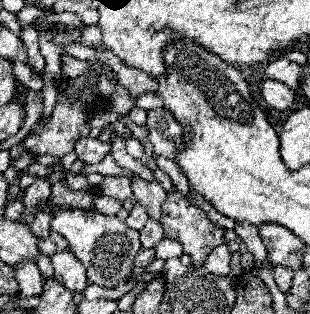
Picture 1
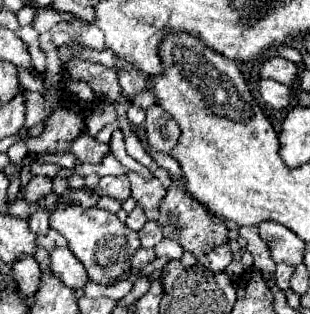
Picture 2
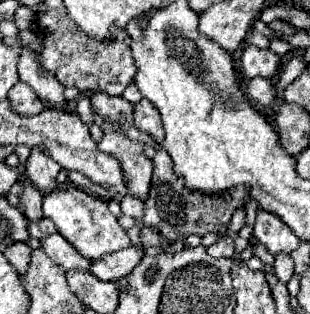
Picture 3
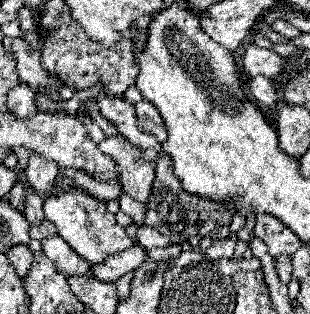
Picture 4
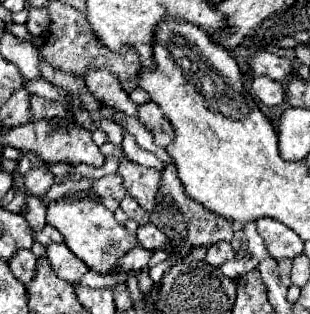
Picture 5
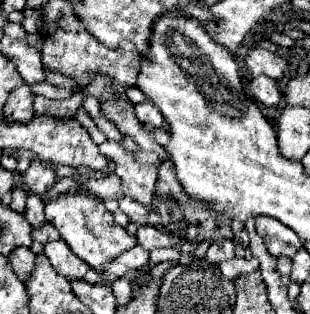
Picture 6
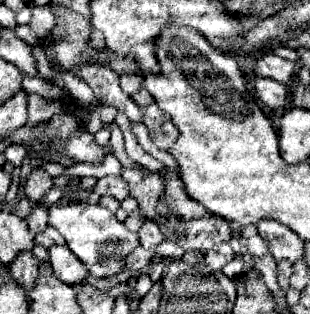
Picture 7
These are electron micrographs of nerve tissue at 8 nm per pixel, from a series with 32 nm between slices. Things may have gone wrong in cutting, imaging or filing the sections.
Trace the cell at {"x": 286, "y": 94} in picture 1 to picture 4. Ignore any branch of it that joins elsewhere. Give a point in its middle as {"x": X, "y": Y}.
{"x": 263, "y": 89}

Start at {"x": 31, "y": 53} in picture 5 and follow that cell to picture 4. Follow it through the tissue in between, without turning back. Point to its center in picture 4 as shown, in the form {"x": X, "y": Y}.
{"x": 30, "y": 68}

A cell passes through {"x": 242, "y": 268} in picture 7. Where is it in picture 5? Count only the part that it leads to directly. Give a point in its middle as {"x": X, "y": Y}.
{"x": 237, "y": 267}

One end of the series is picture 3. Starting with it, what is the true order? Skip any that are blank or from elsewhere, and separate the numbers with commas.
3, 4, 6, 5, 7, 2, 1

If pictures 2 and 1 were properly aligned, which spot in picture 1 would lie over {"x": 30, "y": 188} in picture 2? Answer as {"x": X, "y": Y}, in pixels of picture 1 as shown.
{"x": 30, "y": 188}

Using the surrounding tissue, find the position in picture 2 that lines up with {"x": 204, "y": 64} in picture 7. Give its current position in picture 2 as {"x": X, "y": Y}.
{"x": 204, "y": 64}

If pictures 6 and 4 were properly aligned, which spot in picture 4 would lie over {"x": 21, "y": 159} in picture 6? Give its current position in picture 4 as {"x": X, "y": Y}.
{"x": 21, "y": 159}

